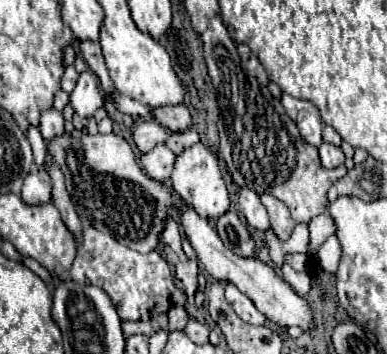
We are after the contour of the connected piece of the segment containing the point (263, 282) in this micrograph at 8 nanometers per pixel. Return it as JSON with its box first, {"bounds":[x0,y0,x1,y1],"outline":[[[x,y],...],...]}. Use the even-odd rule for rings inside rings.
{"bounds":[181,207,313,331],"outline":[[[181,207],[181,223],[183,223],[183,229],[185,229],[185,235],[187,239],[191,241],[201,265],[207,269],[207,273],[211,277],[215,277],[217,281],[225,281],[225,283],[233,283],[237,285],[239,291],[243,291],[253,303],[255,307],[271,321],[283,325],[283,327],[291,327],[291,325],[297,325],[301,327],[303,331],[309,331],[313,329],[313,311],[309,307],[309,303],[299,297],[291,285],[287,285],[275,271],[273,267],[269,267],[267,263],[259,261],[259,259],[243,259],[243,257],[237,257],[235,253],[231,253],[223,241],[219,239],[217,231],[213,227],[209,227],[207,219],[201,219],[191,207]]]}

